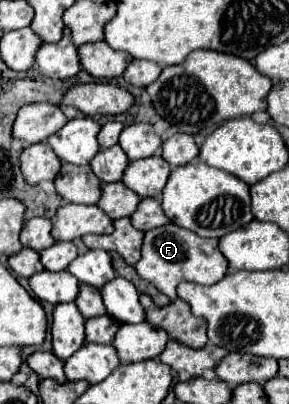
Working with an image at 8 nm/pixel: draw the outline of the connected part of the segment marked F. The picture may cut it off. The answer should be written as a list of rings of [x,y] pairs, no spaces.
[[[167,223],[145,233],[141,261],[135,265],[135,269],[141,279],[153,283],[161,293],[165,293],[173,301],[177,285],[181,281],[195,281],[201,285],[213,285],[215,281],[221,281],[227,273],[227,259],[221,255],[217,239],[203,239],[193,231]]]

